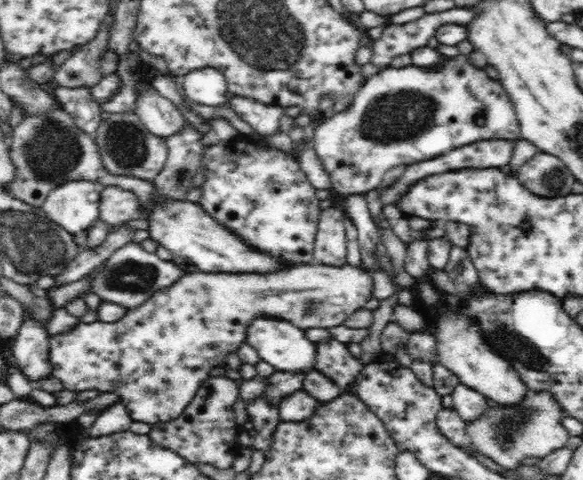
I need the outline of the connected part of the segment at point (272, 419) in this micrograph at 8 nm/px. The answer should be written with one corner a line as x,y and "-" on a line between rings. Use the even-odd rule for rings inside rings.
259,396
247,405
246,410
248,419
251,419
256,431
256,435
251,439
251,447
265,453
271,445
272,433
281,421
279,408

